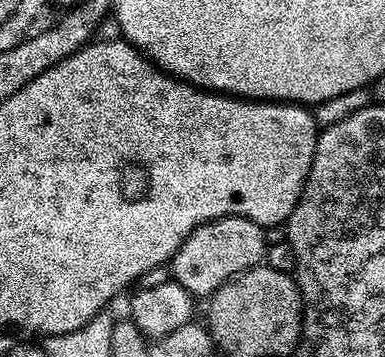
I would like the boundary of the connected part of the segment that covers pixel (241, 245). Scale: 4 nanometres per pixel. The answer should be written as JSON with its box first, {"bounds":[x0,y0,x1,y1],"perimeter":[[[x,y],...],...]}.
{"bounds":[171,216,267,298],"perimeter":[[[224,216],[199,225],[177,247],[171,267],[171,278],[194,298],[208,298],[219,286],[248,268],[256,268],[264,261],[267,247],[266,229],[251,222],[246,216]]]}

